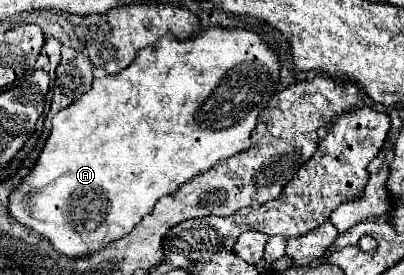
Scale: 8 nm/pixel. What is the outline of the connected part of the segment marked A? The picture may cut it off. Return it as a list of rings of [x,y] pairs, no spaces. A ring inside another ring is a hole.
[[[208,28],[204,34],[198,34],[198,36],[194,36],[194,38],[190,38],[190,40],[186,40],[186,42],[178,42],[178,40],[174,40],[172,36],[164,36],[158,44],[152,44],[152,46],[146,46],[146,48],[142,48],[140,52],[138,52],[138,56],[136,56],[136,60],[132,62],[132,66],[130,68],[126,68],[126,70],[122,70],[122,72],[118,72],[118,74],[114,74],[114,76],[104,76],[104,78],[94,78],[94,82],[92,82],[92,88],[80,98],[80,100],[76,100],[76,102],[72,102],[68,108],[64,108],[64,110],[60,110],[54,118],[52,118],[52,130],[50,130],[50,136],[48,136],[48,140],[46,140],[46,144],[44,144],[44,148],[42,148],[42,152],[40,152],[40,156],[36,158],[36,162],[34,162],[34,166],[30,168],[30,172],[26,174],[23,182],[21,184],[26,184],[25,187],[32,187],[33,190],[30,194],[28,194],[28,212],[30,212],[30,216],[32,218],[36,218],[36,220],[40,220],[40,222],[50,222],[50,227],[52,232],[50,234],[56,234],[56,250],[60,252],[60,254],[64,254],[64,256],[68,256],[68,258],[78,258],[78,256],[88,256],[88,254],[94,254],[94,252],[98,252],[98,250],[102,250],[108,242],[112,242],[112,240],[118,240],[118,238],[122,238],[122,236],[126,236],[132,228],[136,228],[138,224],[140,224],[140,220],[146,216],[146,214],[150,214],[150,210],[154,210],[154,206],[156,206],[156,202],[166,194],[166,196],[170,196],[170,194],[174,194],[184,182],[188,182],[188,180],[192,180],[194,176],[198,176],[198,174],[202,174],[202,172],[206,172],[206,170],[210,170],[210,168],[214,168],[216,166],[216,162],[220,162],[220,160],[224,160],[224,158],[230,158],[230,156],[234,156],[234,154],[238,154],[238,152],[242,152],[242,150],[246,150],[248,146],[250,146],[250,132],[256,128],[256,118],[258,118],[258,114],[266,108],[266,104],[268,104],[268,100],[278,92],[278,78],[280,78],[280,64],[278,64],[278,58],[276,58],[276,54],[268,48],[268,44],[264,42],[264,40],[260,40],[260,36],[258,34],[254,34],[254,32],[248,32],[248,30],[228,30],[228,28]]]

